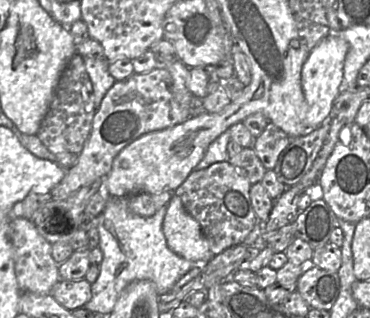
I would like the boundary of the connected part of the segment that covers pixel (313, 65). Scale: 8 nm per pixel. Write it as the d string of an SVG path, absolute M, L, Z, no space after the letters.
M331 32L310 51L301 71L301 85L307 102L306 126L318 128L330 115L334 101L343 90L344 61L348 52L347 41L338 33Z

